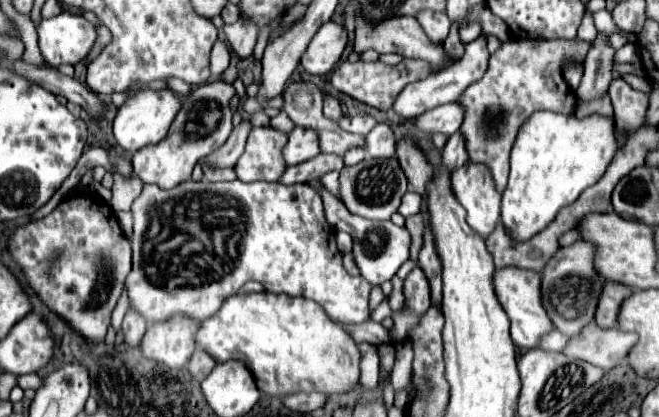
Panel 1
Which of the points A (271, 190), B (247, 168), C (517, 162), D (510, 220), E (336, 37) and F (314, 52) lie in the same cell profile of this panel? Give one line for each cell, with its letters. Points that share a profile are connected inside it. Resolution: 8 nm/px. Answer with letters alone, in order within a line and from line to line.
A
B
C D
E F

